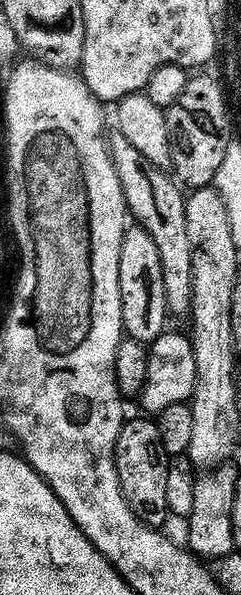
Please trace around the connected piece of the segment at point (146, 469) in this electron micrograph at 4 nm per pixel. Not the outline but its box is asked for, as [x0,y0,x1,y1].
[115,418,171,525]

